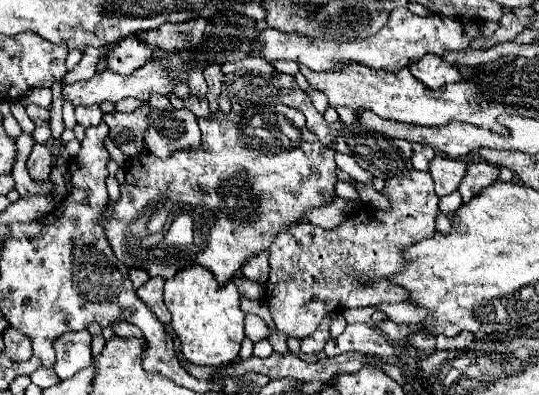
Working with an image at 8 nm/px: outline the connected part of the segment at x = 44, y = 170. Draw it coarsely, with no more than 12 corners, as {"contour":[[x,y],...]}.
{"contour":[[36,143],[28,157],[28,175],[48,181],[52,153]]}

